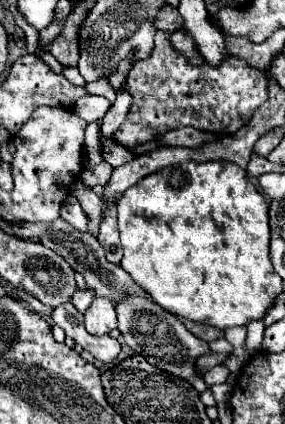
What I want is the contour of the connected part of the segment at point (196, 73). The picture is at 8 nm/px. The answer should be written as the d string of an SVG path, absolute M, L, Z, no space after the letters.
M157 31L151 57L137 61L129 71L125 89L131 93L133 105L121 129L115 133L115 141L127 149L179 127L195 127L199 131L231 135L247 125L253 113L269 97L267 75L247 65L245 59L227 57L219 67L211 67L209 63L195 67L189 65L185 55L171 47L169 35L171 33Z

